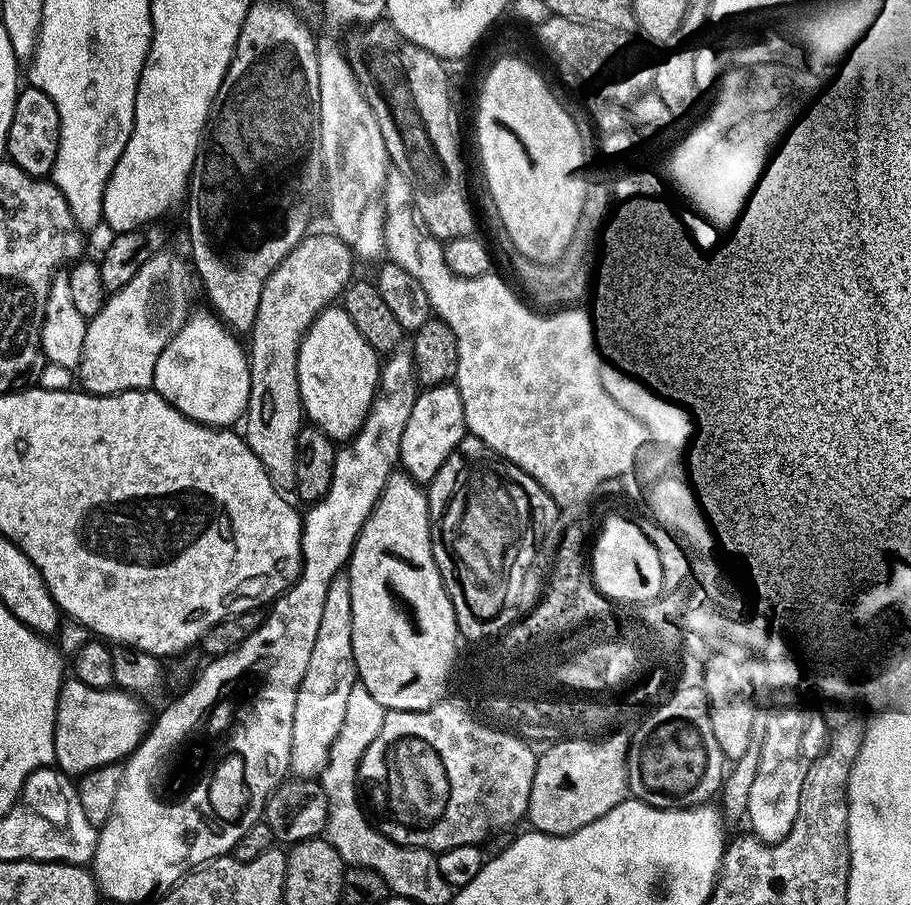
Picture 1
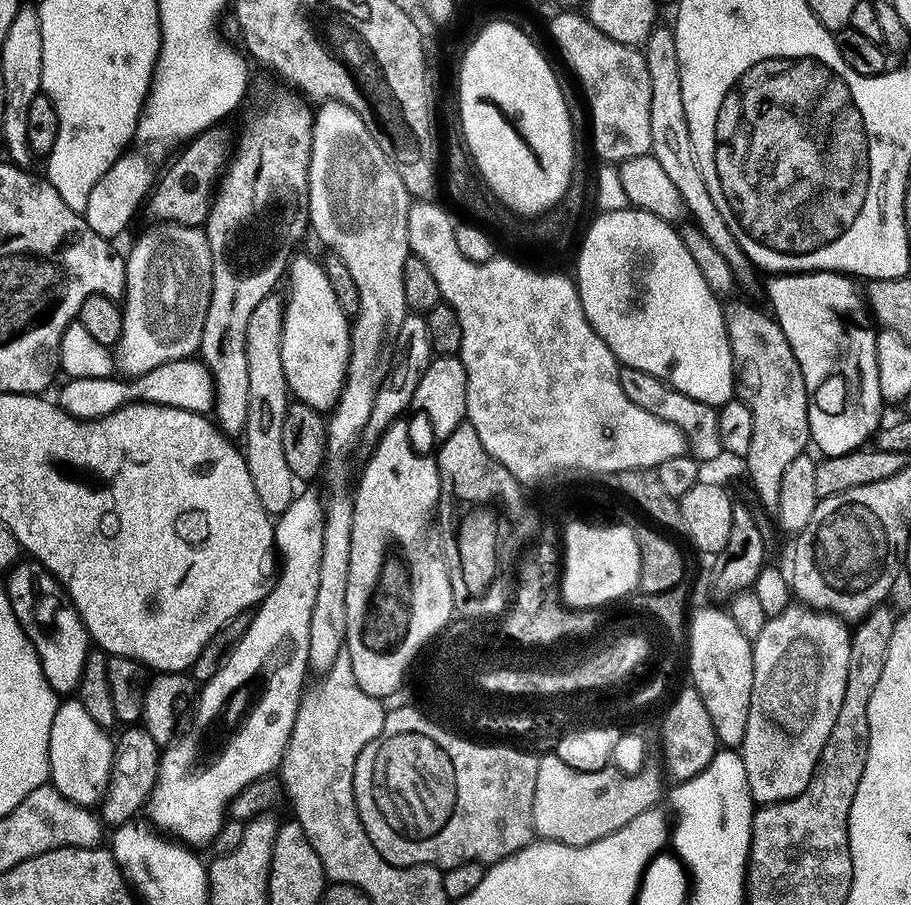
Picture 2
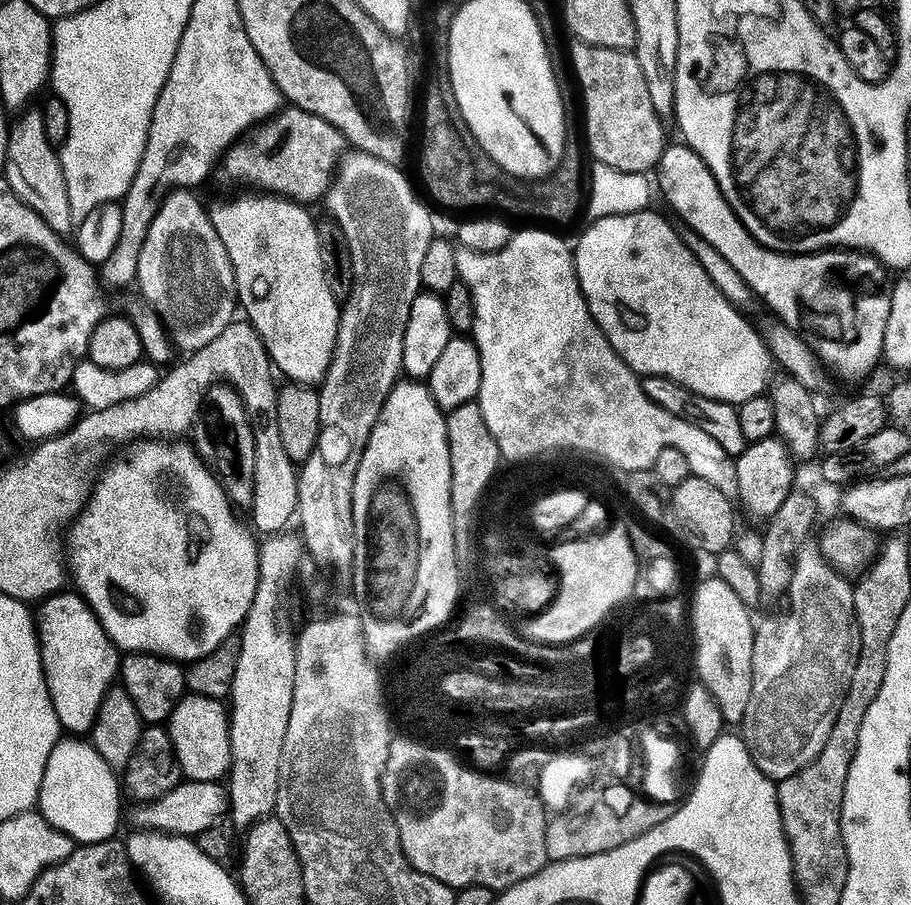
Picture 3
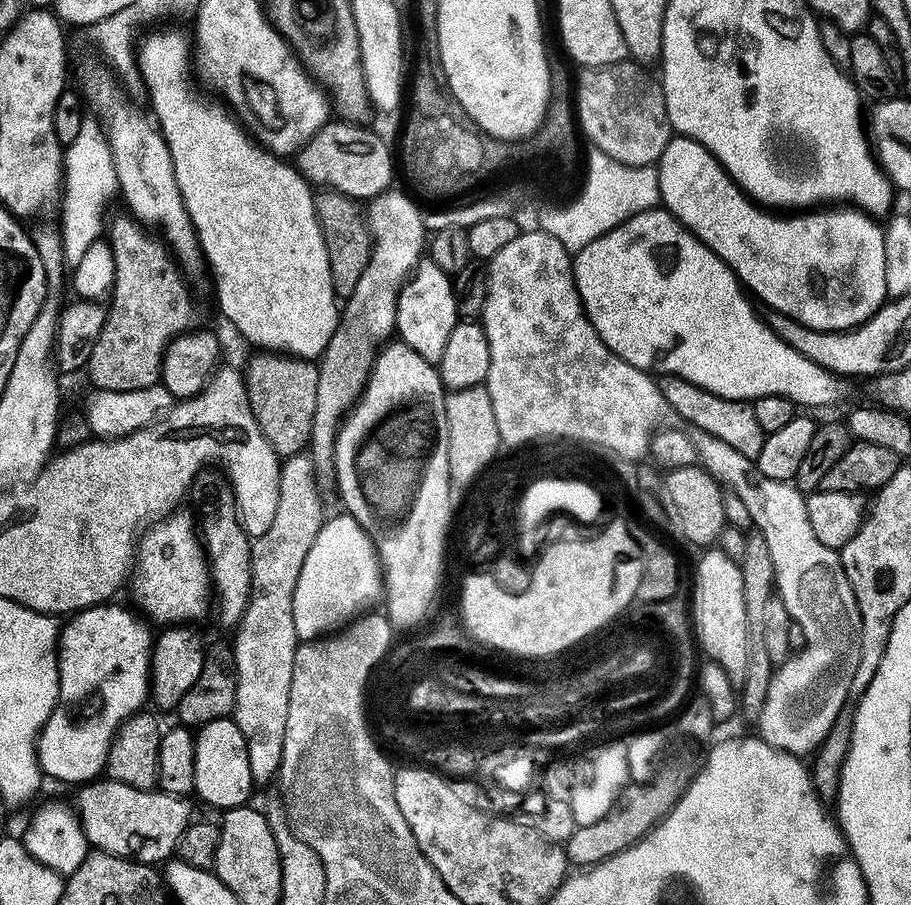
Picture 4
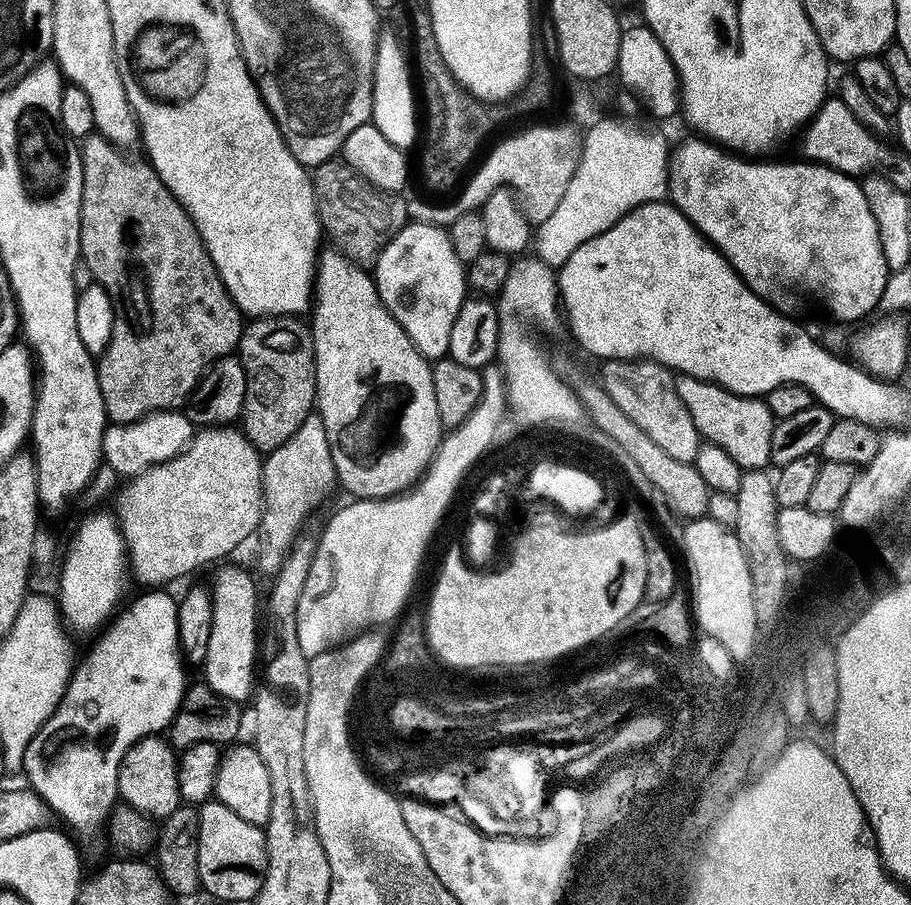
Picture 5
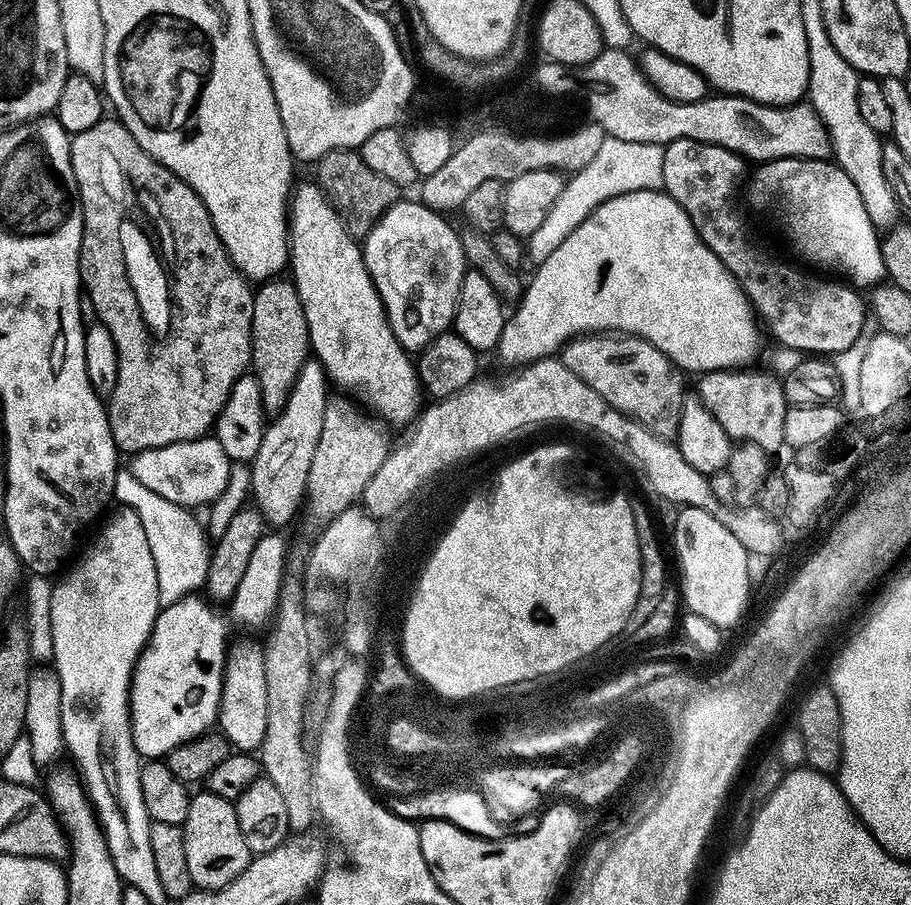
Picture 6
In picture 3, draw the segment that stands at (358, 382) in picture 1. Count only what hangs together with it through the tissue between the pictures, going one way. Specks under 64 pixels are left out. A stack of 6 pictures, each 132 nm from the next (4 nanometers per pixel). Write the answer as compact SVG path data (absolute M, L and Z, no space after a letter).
M273 194L254 195L258 196L236 196L225 204L211 205L212 225L218 230L218 238L222 238L222 246L226 246L226 254L236 275L239 307L248 323L258 330L275 371L297 384L316 386L323 380L334 354L341 310L334 294L330 294L330 286L326 286L322 250L316 233L317 221L312 220L308 213L311 211L305 205L297 204L295 200Z

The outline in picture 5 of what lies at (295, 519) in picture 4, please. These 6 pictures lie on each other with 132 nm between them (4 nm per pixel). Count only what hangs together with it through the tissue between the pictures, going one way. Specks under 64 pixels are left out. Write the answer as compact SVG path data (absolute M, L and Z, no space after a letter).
M319 414L308 416L306 422L302 422L302 426L298 426L298 430L294 435L286 442L282 442L282 446L278 446L278 450L267 453L263 457L263 461L264 513L260 516L258 529L258 540L260 536L260 568L268 575L268 578L272 578L283 567L297 540L301 539L303 532L300 531L303 530L308 515L327 498L332 484L334 488L337 483L336 467L330 450L330 442Z

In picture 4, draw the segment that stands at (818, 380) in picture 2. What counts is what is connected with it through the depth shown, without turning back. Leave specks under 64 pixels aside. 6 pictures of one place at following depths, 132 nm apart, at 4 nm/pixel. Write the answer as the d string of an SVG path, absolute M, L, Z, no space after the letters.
M673 135L655 170L663 207L711 252L718 254L722 262L730 265L741 285L757 301L765 300L771 311L789 316L816 331L844 332L864 324L886 303L884 230L868 213L855 206L832 206L803 214L777 214L751 200L715 160L712 152L690 136Z

